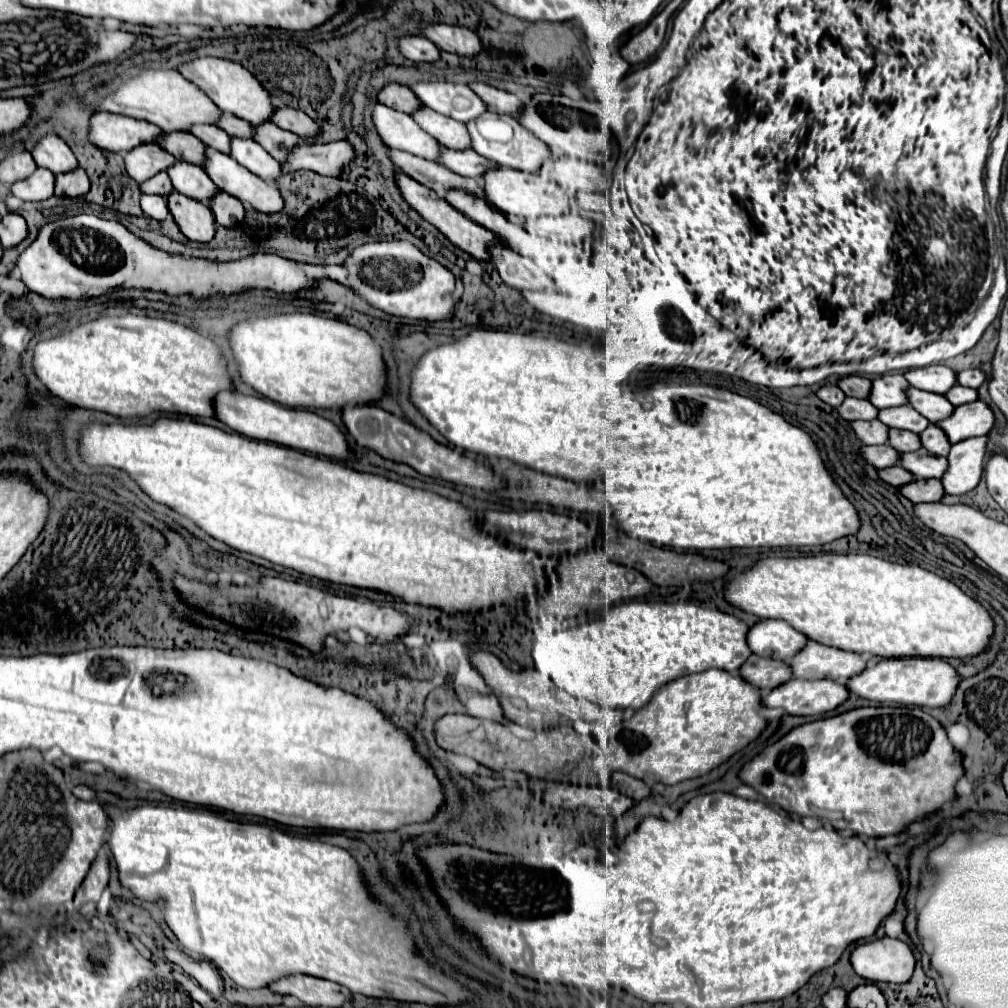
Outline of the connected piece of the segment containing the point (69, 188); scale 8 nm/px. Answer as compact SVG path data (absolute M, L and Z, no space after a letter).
M82 167L72 169L72 173L62 173L56 175L56 195L66 195L66 197L76 197L76 195L84 195L90 189L90 181L88 175Z

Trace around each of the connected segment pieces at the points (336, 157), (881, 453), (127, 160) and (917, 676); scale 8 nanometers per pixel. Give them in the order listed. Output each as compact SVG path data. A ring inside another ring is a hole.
M300 141L294 145L286 161L280 163L282 171L300 171L300 169L310 169L320 175L332 175L338 177L340 169L352 159L352 147L346 141L336 141L336 143L304 143Z
M870 445L870 447L860 447L858 457L874 469L884 469L896 465L898 451L892 449L890 445Z
M154 143L140 145L128 153L122 153L122 159L126 165L126 173L138 183L150 179L158 171L164 171L166 167L170 167L176 161L170 153L166 153L164 149L160 149Z
M902 657L902 659L882 659L876 665L864 669L864 673L850 677L846 683L852 695L876 701L876 703L898 703L906 707L944 707L950 703L958 675L952 665L942 659L920 659L920 657Z

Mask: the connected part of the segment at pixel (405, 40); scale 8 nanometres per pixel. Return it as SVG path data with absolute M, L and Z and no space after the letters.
M418 35L400 37L398 49L406 59L416 61L416 63L422 63L422 61L430 63L430 61L436 61L440 57L438 47L432 41L428 41L426 37L418 37Z

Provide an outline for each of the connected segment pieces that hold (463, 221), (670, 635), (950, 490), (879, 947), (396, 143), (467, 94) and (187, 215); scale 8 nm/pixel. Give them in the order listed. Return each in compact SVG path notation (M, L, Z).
M396 173L396 175L394 175L394 181L396 181L396 187L398 187L400 195L404 197L404 201L406 201L424 221L428 221L430 225L434 225L452 245L456 245L458 249L466 251L470 257L474 257L474 259L478 259L478 261L488 261L488 251L486 251L486 247L488 247L490 241L496 241L496 239L498 239L492 231L488 231L488 229L476 225L474 221L470 221L468 217L464 217L462 213L458 213L458 211L456 211L454 207L450 207L442 197L438 197L434 191L430 191L430 189L424 187L424 185L420 185L420 183L414 181L412 177L408 177L408 175L404 175L404 173Z
M632 601L632 603L622 603L622 605L616 605L612 609L608 609L608 613L604 615L604 619L598 619L598 621L588 621L588 623L582 623L582 625L576 625L576 627L568 627L568 629L562 629L562 631L556 631L554 635L538 635L534 639L534 645L532 645L532 659L534 659L534 667L536 671L540 671L542 675L550 677L552 683L574 695L574 697L582 697L582 699L588 699L592 703L598 703L600 707L604 709L640 709L646 705L646 701L654 695L654 691L662 685L666 685L668 681L680 677L680 675L688 675L688 673L700 673L700 671L706 671L706 669L724 669L728 673L736 673L738 667L750 657L750 649L746 645L746 623L732 617L732 615L726 615L722 611L714 611L714 609L704 609L704 607L696 607L696 605L690 605L690 603L638 603L638 601Z
M972 437L954 443L948 453L948 469L940 477L946 495L964 495L972 491L984 473L986 437Z
M892 937L858 945L850 953L850 963L860 977L870 981L904 983L914 971L912 949L904 941Z
M374 105L372 109L372 123L380 135L380 139L400 151L408 151L412 155L436 161L438 153L438 141L424 133L410 115L394 111L386 105Z
M420 81L408 83L412 93L422 101L422 105L448 115L456 121L472 121L486 111L484 103L468 85L448 83L448 81Z
M174 191L166 199L174 221L190 241L206 243L214 237L214 215L210 207Z

